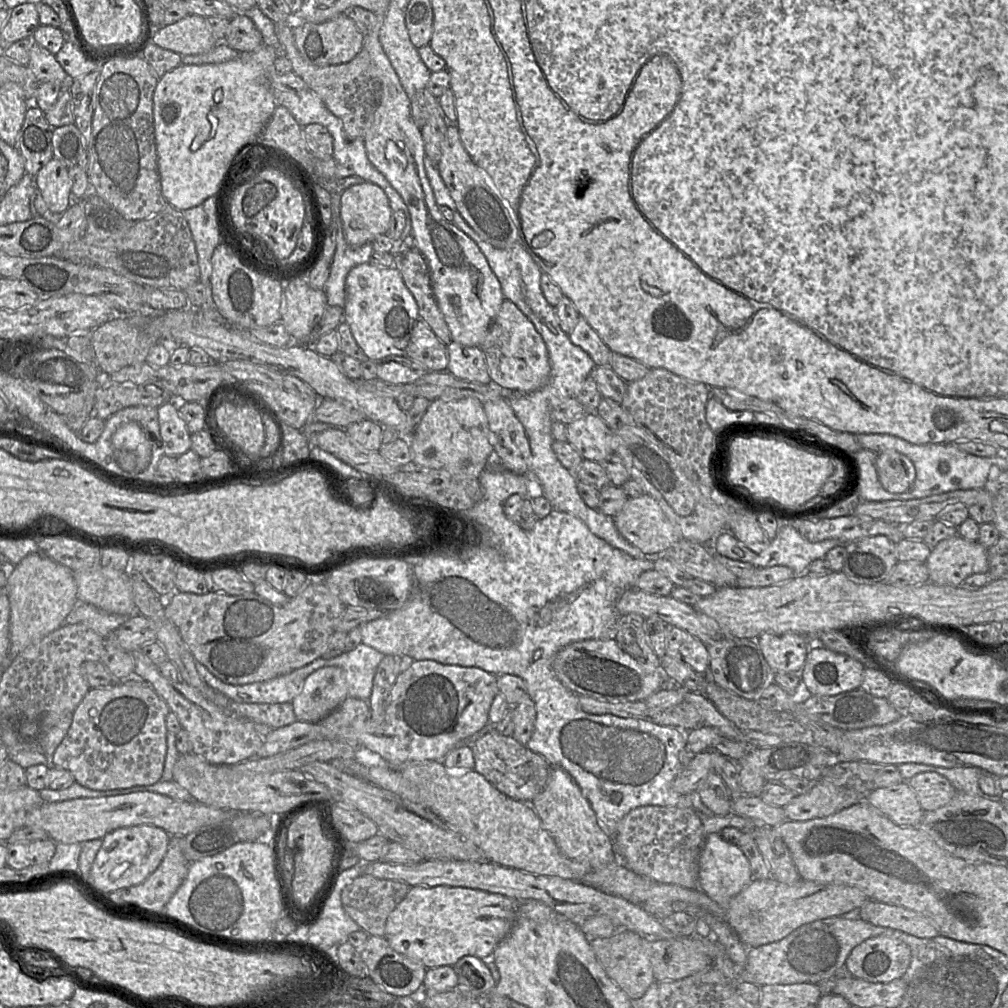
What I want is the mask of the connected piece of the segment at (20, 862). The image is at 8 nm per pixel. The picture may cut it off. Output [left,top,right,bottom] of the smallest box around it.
[7,839,56,869]

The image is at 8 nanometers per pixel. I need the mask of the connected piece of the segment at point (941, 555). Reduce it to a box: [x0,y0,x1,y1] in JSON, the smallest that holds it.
[925,535,989,586]

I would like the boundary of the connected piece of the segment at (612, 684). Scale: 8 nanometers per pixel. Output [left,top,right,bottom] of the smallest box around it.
[552,639,672,702]

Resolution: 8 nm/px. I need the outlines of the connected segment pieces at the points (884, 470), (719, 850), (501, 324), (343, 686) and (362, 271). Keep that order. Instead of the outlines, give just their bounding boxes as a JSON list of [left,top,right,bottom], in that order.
[[876,450,916,493],[699,833,753,907],[480,300,550,393],[291,666,348,723],[344,263,421,359]]

